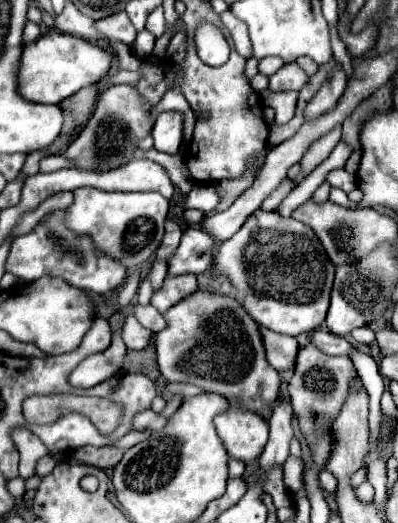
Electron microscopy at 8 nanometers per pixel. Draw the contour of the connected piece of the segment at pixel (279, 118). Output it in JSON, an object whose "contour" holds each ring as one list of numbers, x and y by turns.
{"contour":[[264,90,262,100,266,106,272,106,276,110,276,124,288,124,294,118,296,112,296,100,298,100,298,92,282,92,282,94,272,94,268,90]]}

